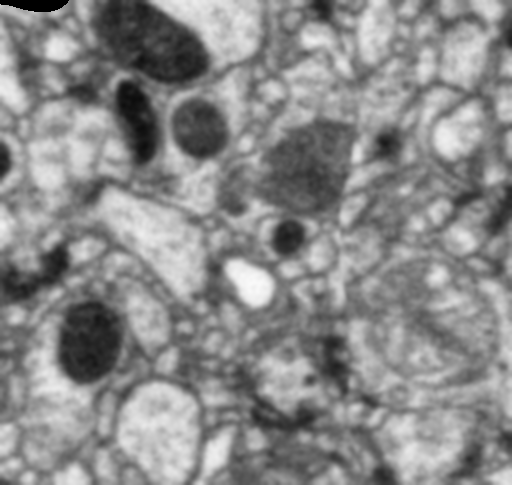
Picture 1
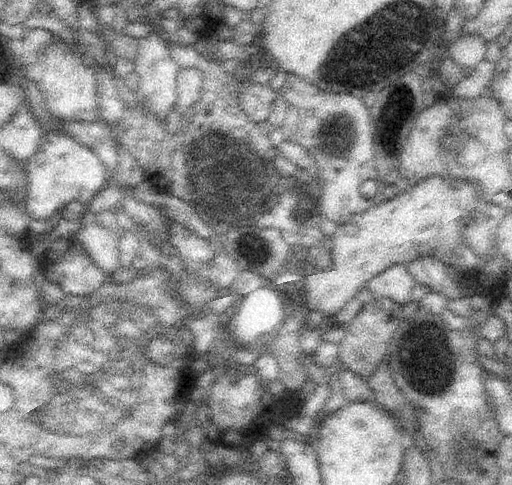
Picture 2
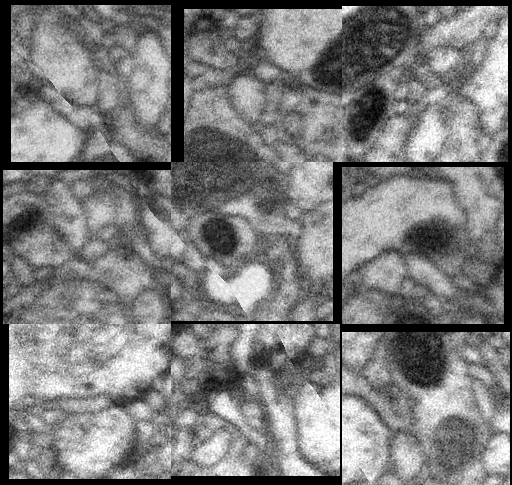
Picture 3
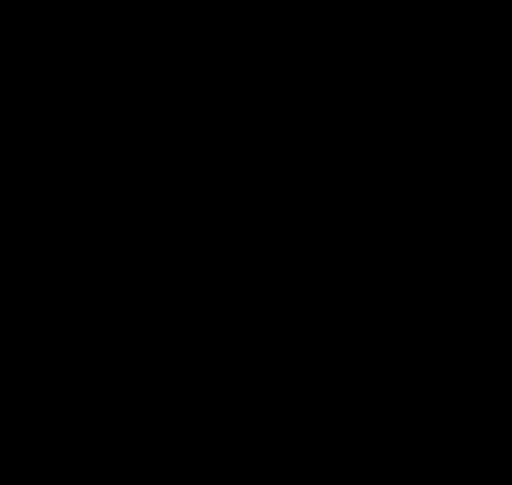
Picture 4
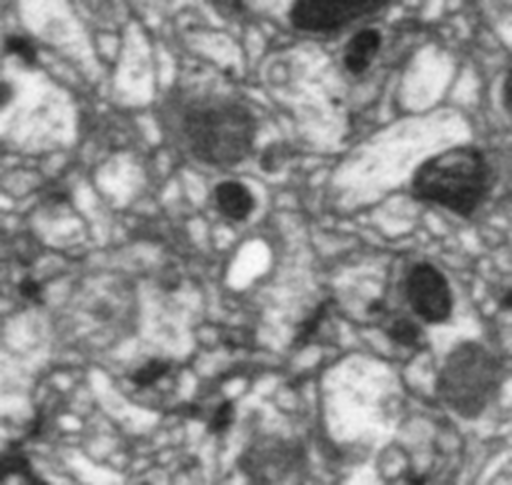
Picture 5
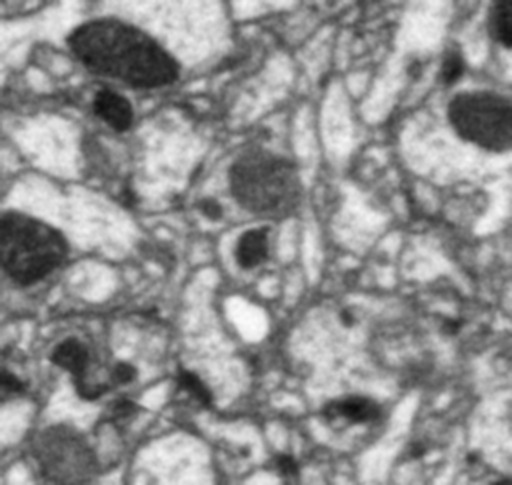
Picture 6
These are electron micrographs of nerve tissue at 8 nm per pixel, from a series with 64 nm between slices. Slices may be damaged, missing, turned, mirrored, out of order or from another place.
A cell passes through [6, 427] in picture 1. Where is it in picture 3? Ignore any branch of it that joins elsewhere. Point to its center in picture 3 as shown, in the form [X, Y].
[500, 456]

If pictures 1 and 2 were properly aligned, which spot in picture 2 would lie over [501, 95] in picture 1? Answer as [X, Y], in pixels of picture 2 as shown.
[33, 135]

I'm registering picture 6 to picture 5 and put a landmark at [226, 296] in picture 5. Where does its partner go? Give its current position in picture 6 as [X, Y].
[266, 344]

